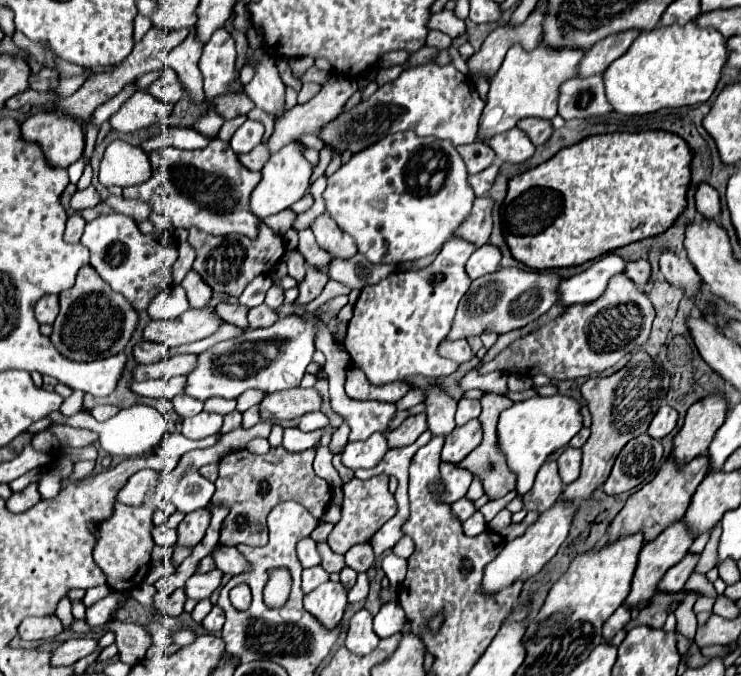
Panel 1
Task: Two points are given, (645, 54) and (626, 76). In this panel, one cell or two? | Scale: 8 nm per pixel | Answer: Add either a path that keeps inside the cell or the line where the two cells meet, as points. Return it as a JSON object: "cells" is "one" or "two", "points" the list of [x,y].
{"cells":"one","points":[[634,64]]}

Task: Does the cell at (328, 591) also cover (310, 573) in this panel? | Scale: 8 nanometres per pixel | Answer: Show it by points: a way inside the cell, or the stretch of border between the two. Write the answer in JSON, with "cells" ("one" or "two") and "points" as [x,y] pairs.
{"cells":"two","points":[[304,593],[314,591],[314,589],[318,588],[321,584],[323,584],[323,582],[330,580]]}

